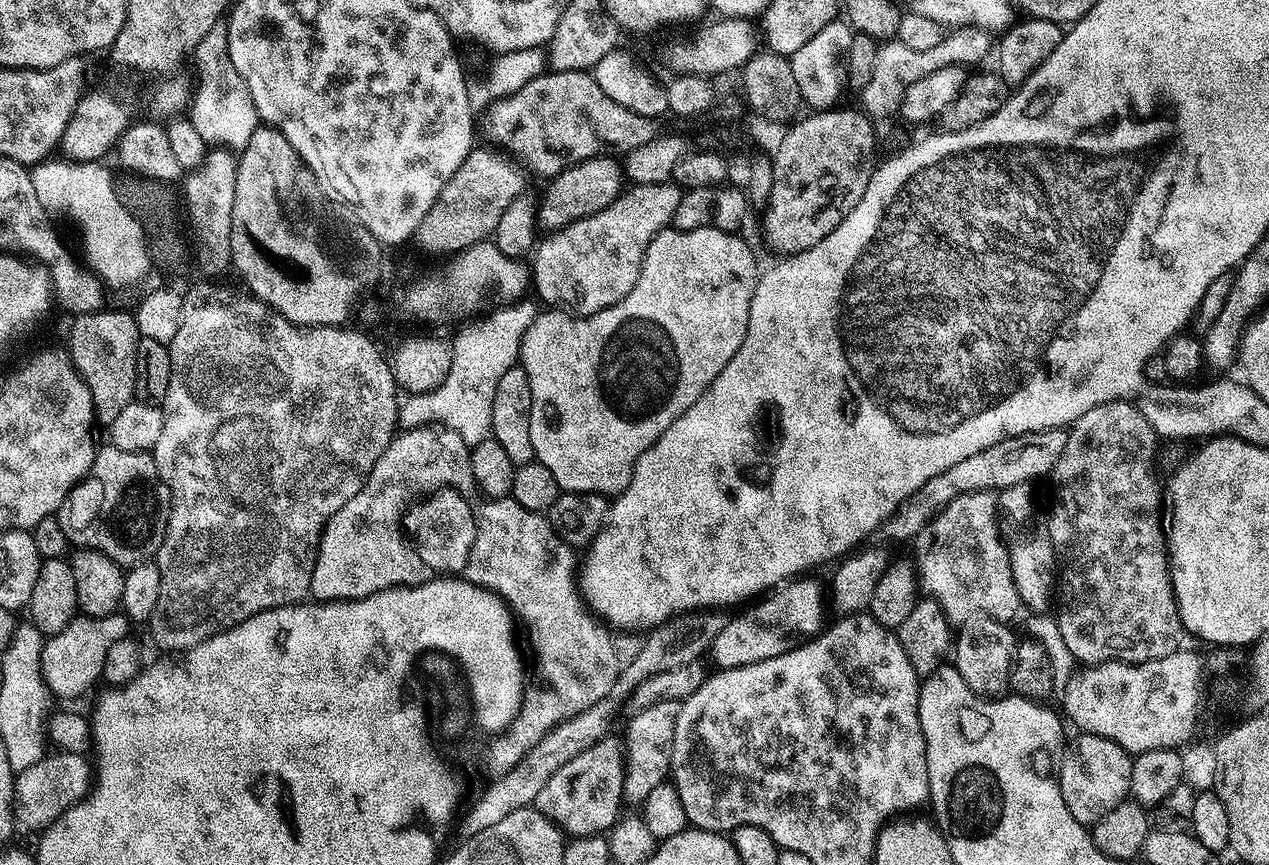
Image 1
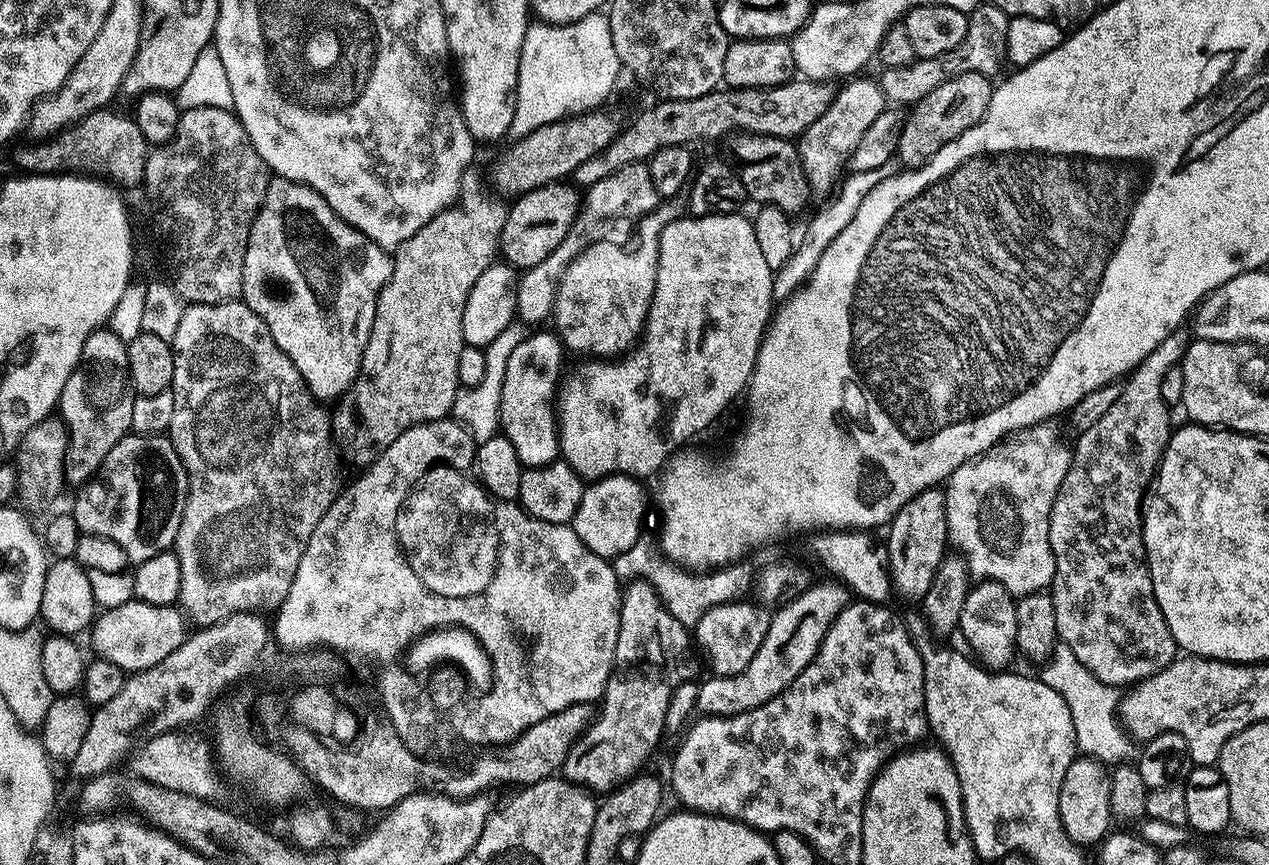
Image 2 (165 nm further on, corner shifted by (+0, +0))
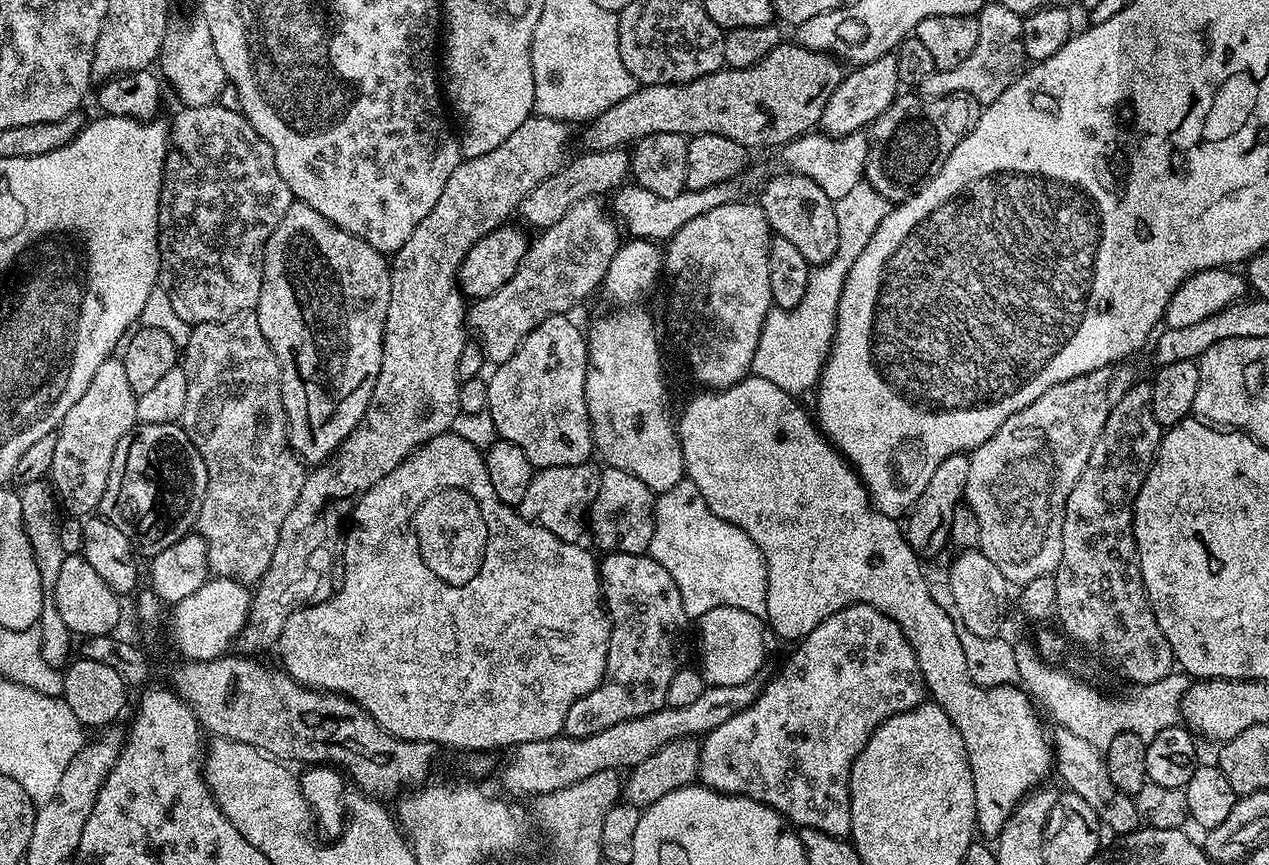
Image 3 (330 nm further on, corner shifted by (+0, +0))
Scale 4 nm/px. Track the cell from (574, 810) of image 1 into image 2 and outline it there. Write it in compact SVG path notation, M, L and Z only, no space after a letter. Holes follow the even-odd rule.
M633 579L622 592L616 663L604 687L602 703L599 705L601 708L598 708L598 715L585 728L584 735L566 754L563 779L569 780L571 784L579 784L589 793L607 794L637 775L643 769L640 767L647 762L648 755L655 750L660 736L665 735L666 706L670 706L673 688L693 679L692 650L694 652L694 644L689 629L667 612L648 581Z

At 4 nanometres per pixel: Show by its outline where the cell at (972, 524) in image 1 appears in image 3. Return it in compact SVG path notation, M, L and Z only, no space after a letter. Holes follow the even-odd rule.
M1128 362L1107 364L1093 372L1070 378L1058 386L1052 386L1050 390L1046 390L1046 394L1042 394L1037 400L1030 402L1030 406L1026 406L1010 418L1006 418L1006 422L1000 424L1000 428L990 439L982 442L982 446L972 449L970 453L970 478L966 478L964 500L978 520L978 527L981 531L979 551L984 552L986 558L990 558L990 562L994 562L994 566L998 566L998 570L1002 570L1002 574L1008 579L1009 585L1023 586L1039 576L1052 576L1056 569L1060 567L1062 522L1066 514L1066 498L1070 498L1070 490L1074 490L1074 482L1078 482L1078 478L1086 470L1086 462L1090 462L1094 442L1098 442L1098 438L1102 434L1102 426L1106 426L1106 418L1110 418L1110 410L1114 410L1114 406L1118 406L1118 402L1122 402L1122 394L1126 394L1126 390L1137 383L1137 380L1138 376L1132 373L1132 368L1128 365Z

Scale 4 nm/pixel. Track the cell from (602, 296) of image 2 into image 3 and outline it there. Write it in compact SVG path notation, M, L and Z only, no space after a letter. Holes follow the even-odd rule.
M620 306L616 312L608 312L605 316L600 316L589 328L586 328L586 339L588 342L588 373L586 374L586 410L590 414L592 423L592 447L595 455L607 467L626 470L626 474L634 474L638 482L646 482L646 486L654 494L659 494L674 488L680 480L685 479L684 455L680 449L680 437L677 425L674 423L674 416L668 413L668 392L664 389L664 364L660 361L660 340L656 337L656 324L652 321L652 316L641 306Z

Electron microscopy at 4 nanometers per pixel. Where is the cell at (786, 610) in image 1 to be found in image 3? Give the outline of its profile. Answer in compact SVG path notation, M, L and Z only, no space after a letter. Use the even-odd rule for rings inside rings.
M718 606L714 610L706 610L704 616L698 620L698 625L700 625L700 661L698 661L698 667L704 674L705 685L714 688L729 688L730 686L738 686L755 680L761 675L759 673L760 667L764 664L764 628L766 632L766 624L761 617L750 614L750 610L742 610L738 606Z

